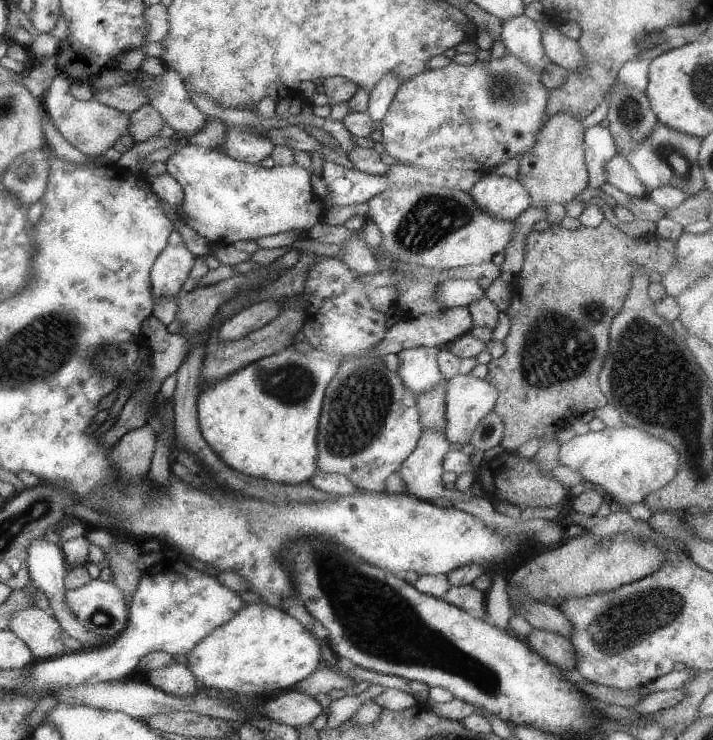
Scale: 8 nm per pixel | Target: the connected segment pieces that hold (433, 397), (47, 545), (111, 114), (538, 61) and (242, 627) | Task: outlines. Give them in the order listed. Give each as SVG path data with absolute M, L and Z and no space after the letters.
M443 378L434 390L422 392L417 396L418 414L423 430L438 430L438 432L445 430L448 381Z
M44 537L32 540L30 546L28 546L28 560L26 560L26 562L28 562L30 581L45 592L52 607L53 615L58 619L61 628L66 631L69 636L80 640L86 648L104 646L105 644L114 644L114 642L116 642L116 637L110 639L102 638L102 636L96 636L94 632L86 630L84 624L80 623L80 620L78 620L78 618L72 614L70 608L68 608L64 594L66 594L65 576L69 568L65 563L60 544L56 545L54 542L48 542Z
M56 76L52 80L48 94L41 99L44 110L58 132L74 148L89 157L100 156L114 146L120 136L130 135L130 114L120 112L112 107L100 104L94 100L81 101L70 94L71 81L65 76Z
M524 13L502 21L501 41L506 53L520 58L532 72L543 73L552 63L546 58L541 40L540 24Z
M247 603L228 622L214 628L206 638L202 638L182 660L195 676L200 687L206 686L216 690L228 690L234 694L263 698L265 694L276 694L292 688L296 682L304 680L322 666L320 647L321 644L312 631L306 630L306 626L302 626L284 609L274 608L266 603Z

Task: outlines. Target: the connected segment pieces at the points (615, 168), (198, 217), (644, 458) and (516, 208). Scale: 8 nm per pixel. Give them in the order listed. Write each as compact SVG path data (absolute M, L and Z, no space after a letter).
M616 155L612 160L604 164L606 180L618 190L625 192L634 198L644 198L648 194L648 188L638 178L636 170L630 166L630 162L623 155Z
M189 145L174 152L165 164L166 172L178 180L185 193L182 221L216 244L256 241L288 230L307 232L318 222L322 223L327 209L312 189L311 173L297 163L264 168L234 160L218 148Z
M624 424L620 428L606 427L600 431L590 430L586 434L575 436L568 442L561 443L559 463L580 472L587 485L601 489L615 507L625 510L633 504L643 502L650 493L664 488L678 474L680 454L670 442L656 438L641 428Z
M489 171L470 188L474 202L490 216L498 220L512 220L529 209L530 193L517 178L496 176Z

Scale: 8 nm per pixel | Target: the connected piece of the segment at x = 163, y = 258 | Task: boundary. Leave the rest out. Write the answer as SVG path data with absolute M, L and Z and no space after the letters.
M168 243L158 254L150 272L154 302L160 298L176 298L186 278L190 276L194 263L195 255L185 246L172 246Z

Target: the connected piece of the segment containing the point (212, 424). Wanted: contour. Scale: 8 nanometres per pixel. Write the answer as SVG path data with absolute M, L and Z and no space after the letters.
M290 346L259 358L234 374L228 374L197 397L198 420L204 440L228 467L244 475L278 484L309 482L318 469L316 436L326 388L340 366L341 354L309 348L303 354Z

